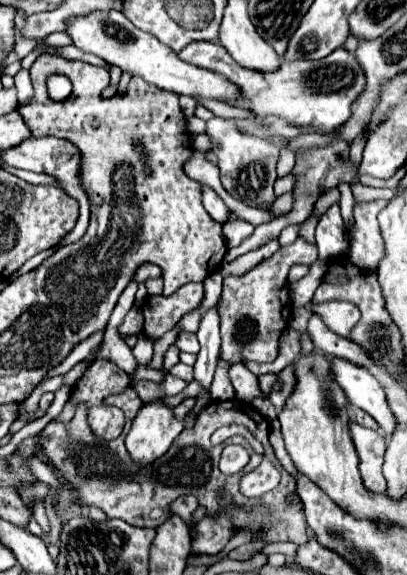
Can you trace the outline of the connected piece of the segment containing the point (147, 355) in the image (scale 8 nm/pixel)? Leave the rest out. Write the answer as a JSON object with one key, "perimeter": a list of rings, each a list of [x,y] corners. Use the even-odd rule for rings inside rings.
{"perimeter":[[[140,334],[136,340],[136,346],[132,348],[132,354],[140,364],[148,364],[152,360],[152,340]]]}

